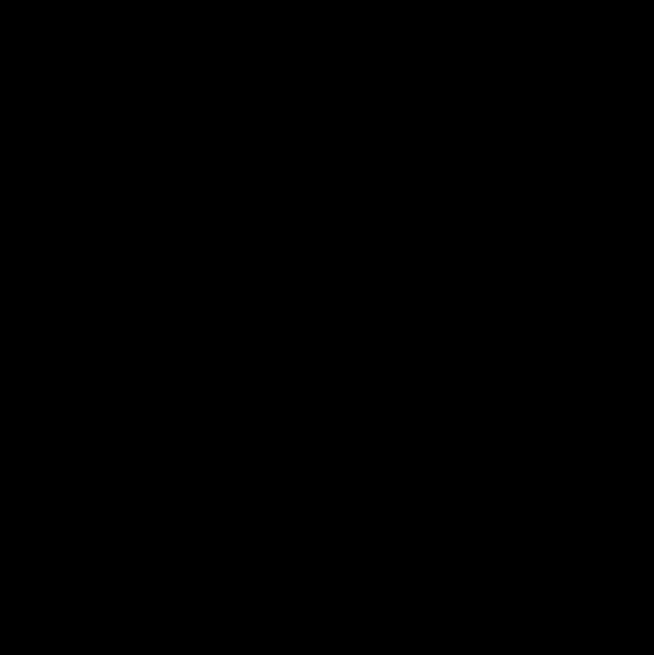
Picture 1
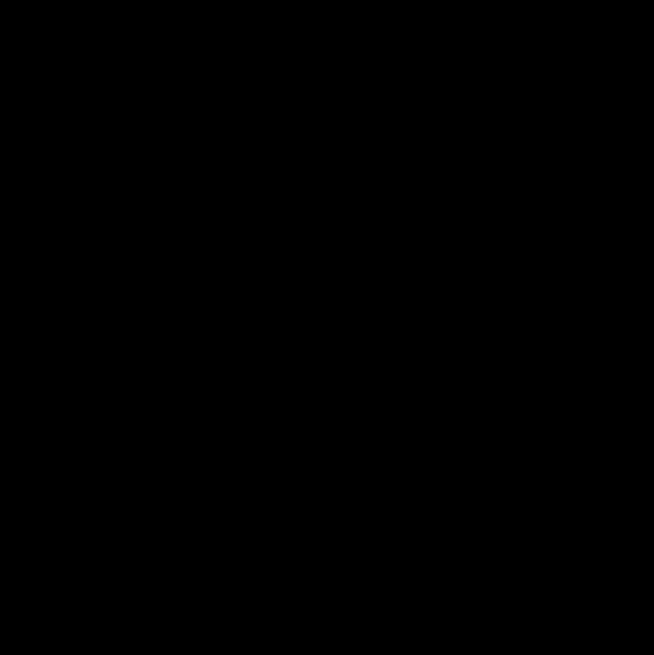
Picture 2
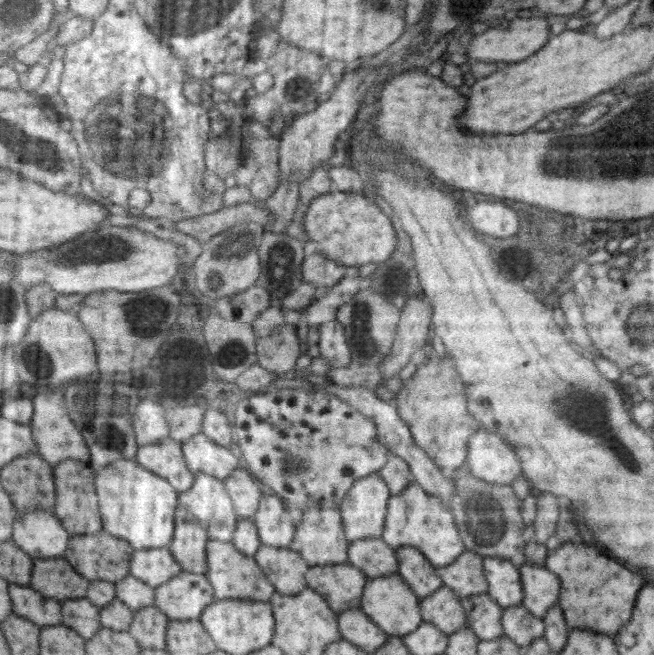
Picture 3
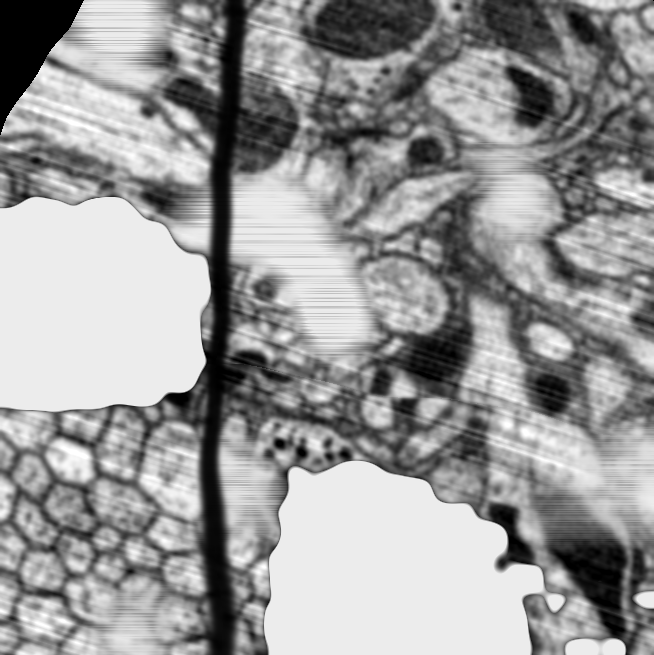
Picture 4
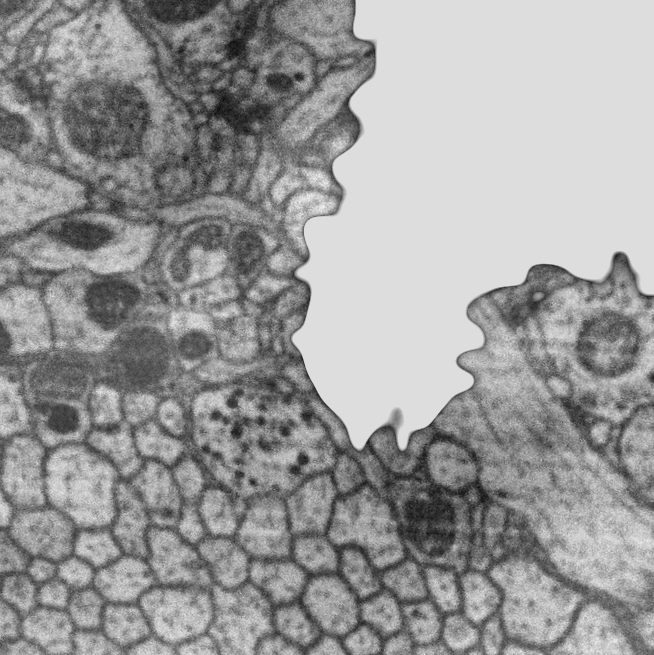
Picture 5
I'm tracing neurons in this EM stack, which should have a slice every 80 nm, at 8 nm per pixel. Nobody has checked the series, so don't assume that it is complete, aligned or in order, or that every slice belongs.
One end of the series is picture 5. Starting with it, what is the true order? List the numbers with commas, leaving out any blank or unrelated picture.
5, 3, 4

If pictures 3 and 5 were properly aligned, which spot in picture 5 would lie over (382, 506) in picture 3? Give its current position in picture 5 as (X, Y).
(330, 508)

